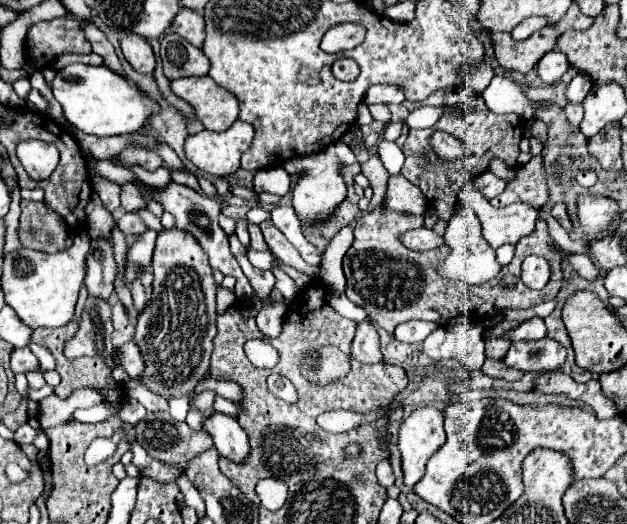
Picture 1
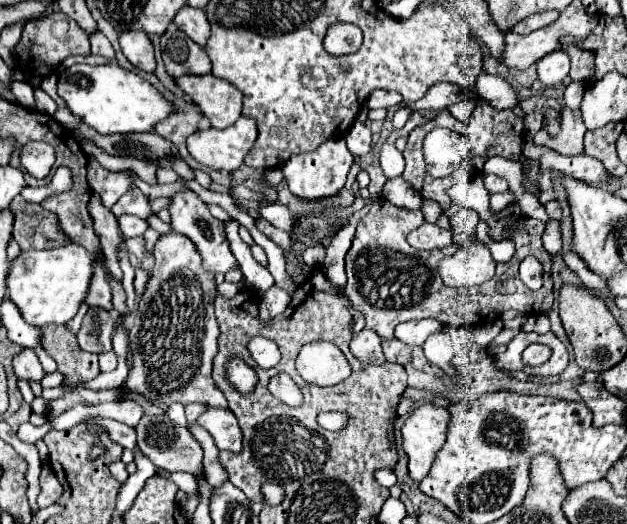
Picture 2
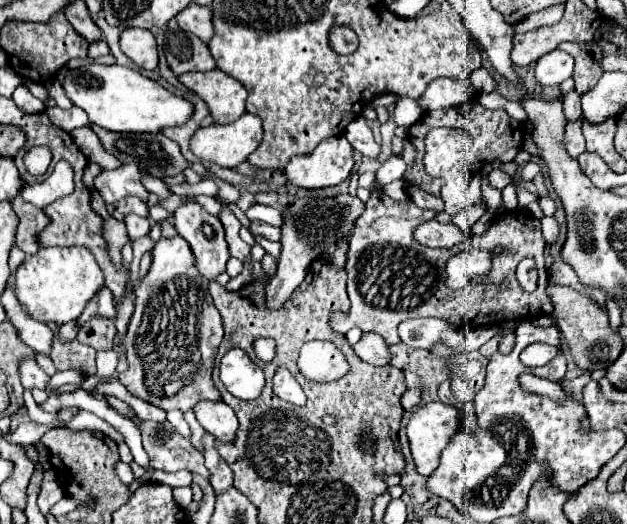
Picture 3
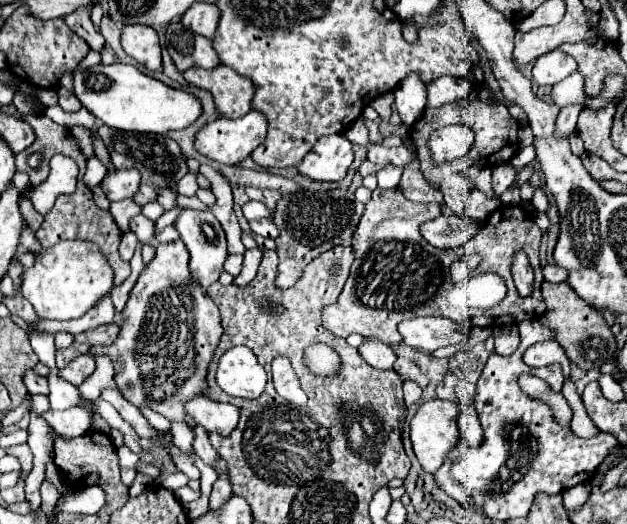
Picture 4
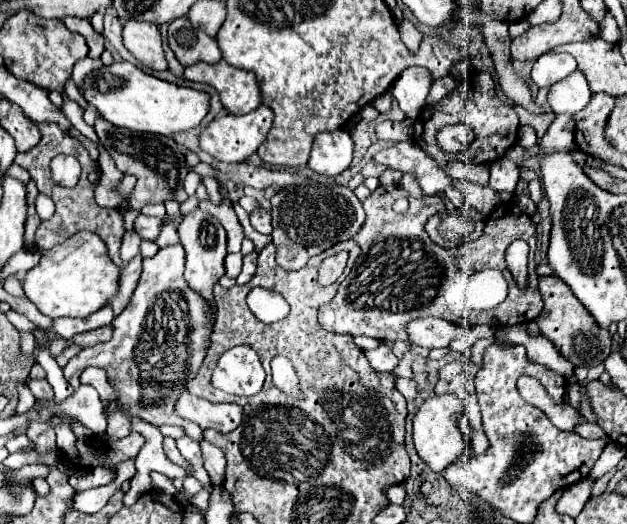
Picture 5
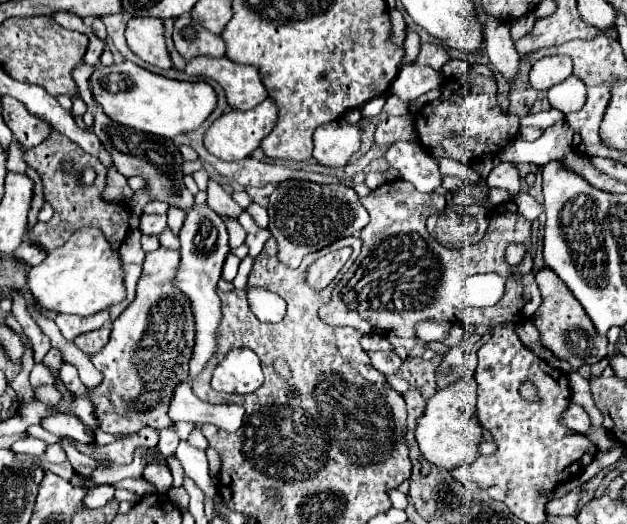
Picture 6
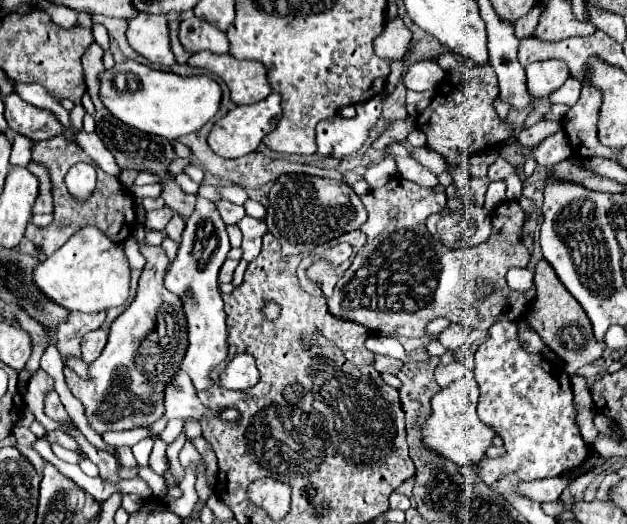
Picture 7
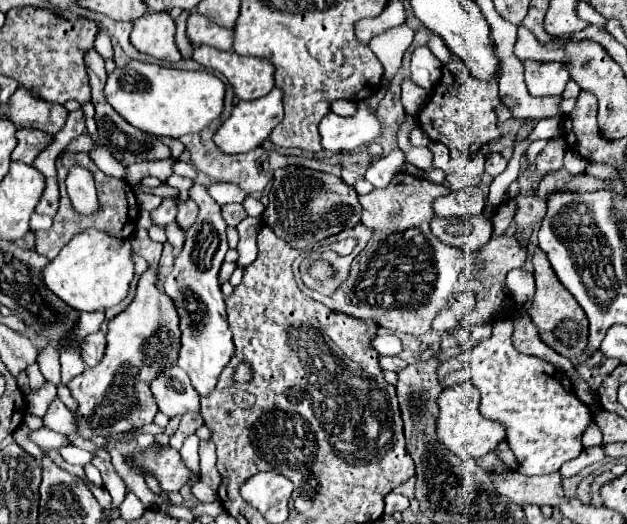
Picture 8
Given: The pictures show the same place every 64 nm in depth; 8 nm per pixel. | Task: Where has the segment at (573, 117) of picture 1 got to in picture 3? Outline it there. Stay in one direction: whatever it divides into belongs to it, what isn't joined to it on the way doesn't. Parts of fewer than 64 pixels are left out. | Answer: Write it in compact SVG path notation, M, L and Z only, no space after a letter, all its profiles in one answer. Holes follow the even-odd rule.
M584 118L580 120L574 120L572 124L566 124L566 132L564 132L564 146L568 148L568 154L572 158L580 156L586 148L584 148L584 136L582 136L582 122Z

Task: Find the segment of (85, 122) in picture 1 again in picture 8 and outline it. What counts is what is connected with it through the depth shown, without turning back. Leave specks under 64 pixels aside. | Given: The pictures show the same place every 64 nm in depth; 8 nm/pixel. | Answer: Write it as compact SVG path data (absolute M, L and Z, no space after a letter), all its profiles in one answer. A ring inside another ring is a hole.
M130 60L124 68L116 68L106 80L108 104L132 126L156 136L180 138L184 134L202 132L212 120L220 118L224 106L224 84L210 72L174 70L156 64Z

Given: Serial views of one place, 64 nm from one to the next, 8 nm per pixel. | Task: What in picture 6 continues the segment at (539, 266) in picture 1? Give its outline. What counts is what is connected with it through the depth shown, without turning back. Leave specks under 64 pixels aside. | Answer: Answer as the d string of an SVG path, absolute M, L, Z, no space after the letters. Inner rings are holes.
M510 244L508 248L506 248L506 262L510 264L510 266L518 266L520 262L522 262L522 258L524 258L524 254L526 254L526 246L524 244Z

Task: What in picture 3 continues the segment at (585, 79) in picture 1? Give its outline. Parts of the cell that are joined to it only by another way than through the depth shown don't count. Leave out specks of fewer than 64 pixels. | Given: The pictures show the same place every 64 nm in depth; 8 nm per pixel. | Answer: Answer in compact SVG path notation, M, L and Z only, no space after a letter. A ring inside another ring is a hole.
M570 90L566 96L564 96L564 114L566 114L566 120L576 120L582 116L582 110L580 110L580 94L576 90Z

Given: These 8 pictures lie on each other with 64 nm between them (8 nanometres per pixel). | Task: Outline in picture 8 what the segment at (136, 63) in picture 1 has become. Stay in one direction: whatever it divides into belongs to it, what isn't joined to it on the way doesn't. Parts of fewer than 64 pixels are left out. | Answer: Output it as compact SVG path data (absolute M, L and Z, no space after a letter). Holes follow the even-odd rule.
M146 12L142 18L132 22L130 42L136 46L136 50L148 56L166 62L178 62L180 52L174 44L174 28L174 20L168 16L168 12Z

